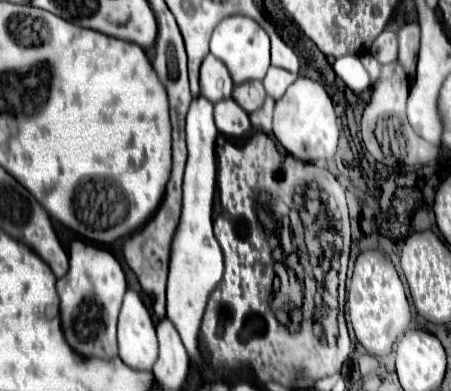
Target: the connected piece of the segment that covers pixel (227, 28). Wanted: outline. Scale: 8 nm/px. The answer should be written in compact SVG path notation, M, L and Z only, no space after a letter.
M248 16L224 18L212 32L210 52L226 64L236 86L242 82L250 82L250 80L262 80L270 66L270 38L258 26L258 22L254 22Z

